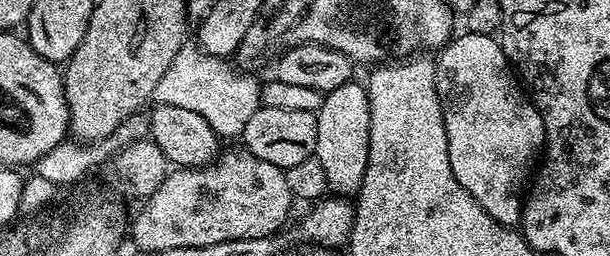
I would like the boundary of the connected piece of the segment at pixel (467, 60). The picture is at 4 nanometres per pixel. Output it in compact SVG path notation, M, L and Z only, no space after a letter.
M471 31L455 34L437 52L434 76L448 137L448 161L452 161L452 173L456 181L460 181L460 185L464 185L464 189L468 189L468 193L476 197L478 204L493 219L500 221L505 227L514 227L522 218L523 191L532 175L530 159L537 160L546 146L544 121L540 113L528 98L523 84L516 78L501 42L493 35Z

